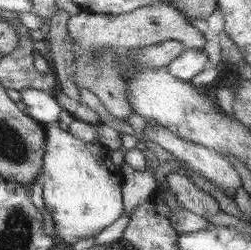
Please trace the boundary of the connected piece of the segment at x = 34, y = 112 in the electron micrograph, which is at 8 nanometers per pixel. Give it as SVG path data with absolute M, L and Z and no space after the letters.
M36 88L20 90L21 102L26 106L26 113L39 124L58 123L62 107L57 103L53 92Z

